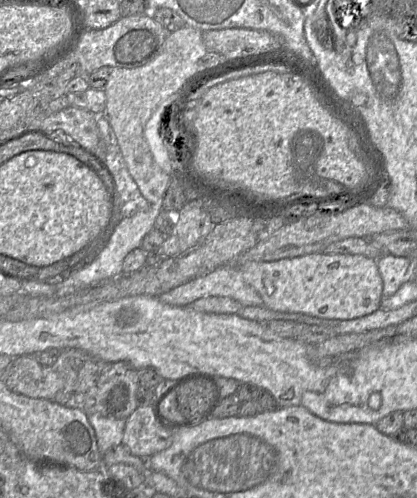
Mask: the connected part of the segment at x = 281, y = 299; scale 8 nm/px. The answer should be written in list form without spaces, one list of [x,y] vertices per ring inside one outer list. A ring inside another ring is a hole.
[[[313,253],[271,262],[248,262],[239,269],[244,280],[261,296],[264,306],[279,312],[299,312],[319,318],[352,320],[381,308],[383,281],[377,260],[363,255]]]

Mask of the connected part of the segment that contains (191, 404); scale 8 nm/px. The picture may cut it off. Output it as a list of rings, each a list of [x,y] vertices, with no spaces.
[[[194,377],[179,380],[177,385],[162,397],[155,409],[176,426],[202,421],[220,401],[214,378]]]

